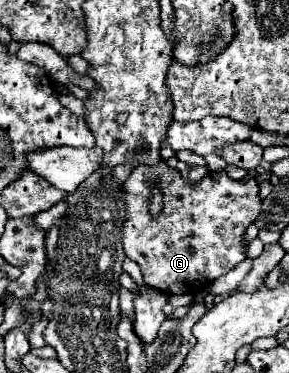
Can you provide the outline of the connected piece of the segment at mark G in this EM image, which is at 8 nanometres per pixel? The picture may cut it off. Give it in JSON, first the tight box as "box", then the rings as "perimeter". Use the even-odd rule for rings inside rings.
{"box":[121,160,261,294],"perimeter":[[[167,160],[137,166],[121,188],[121,200],[127,212],[123,250],[139,264],[145,284],[165,294],[197,294],[245,260],[247,242],[243,234],[261,208],[259,186],[253,176],[233,180],[227,172],[209,172],[199,184],[191,184]],[[153,186],[163,194],[163,210],[157,216],[149,212]]]}

